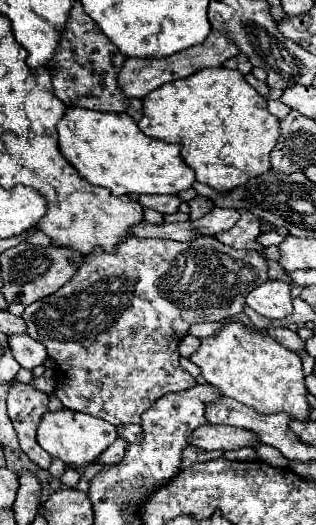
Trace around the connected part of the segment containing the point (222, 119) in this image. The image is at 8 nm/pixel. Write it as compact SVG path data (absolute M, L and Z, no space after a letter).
M223 66L205 68L189 78L173 80L155 88L143 98L143 118L139 128L151 138L181 144L181 156L187 166L195 170L197 182L211 186L219 194L229 194L231 190L247 184L247 180L269 172L269 154L279 138L279 120L269 114L265 98L253 92L253 86L245 82L239 70L229 70Z

